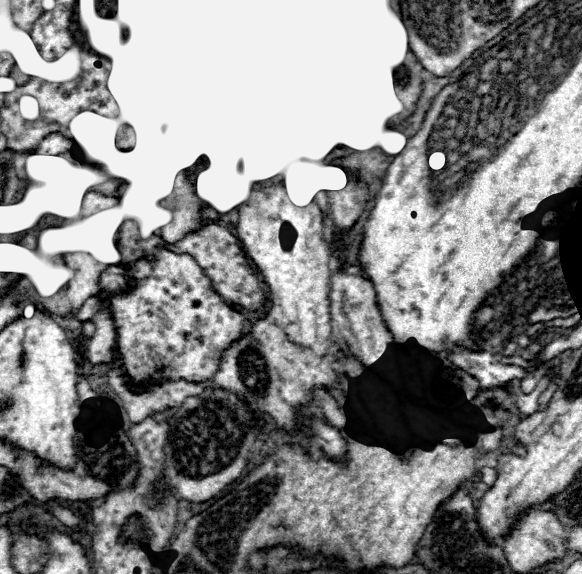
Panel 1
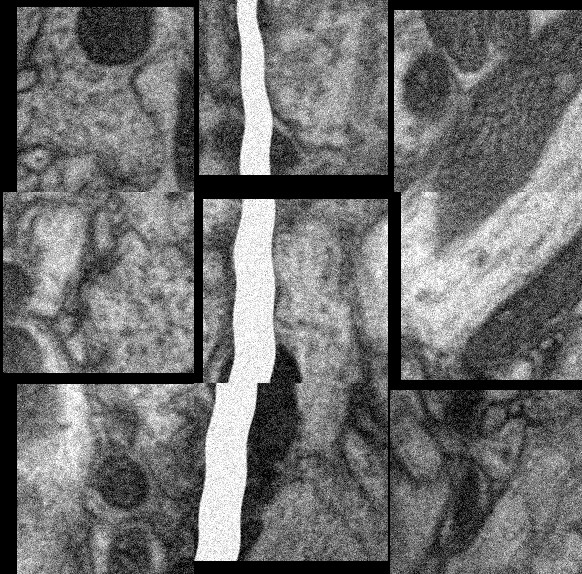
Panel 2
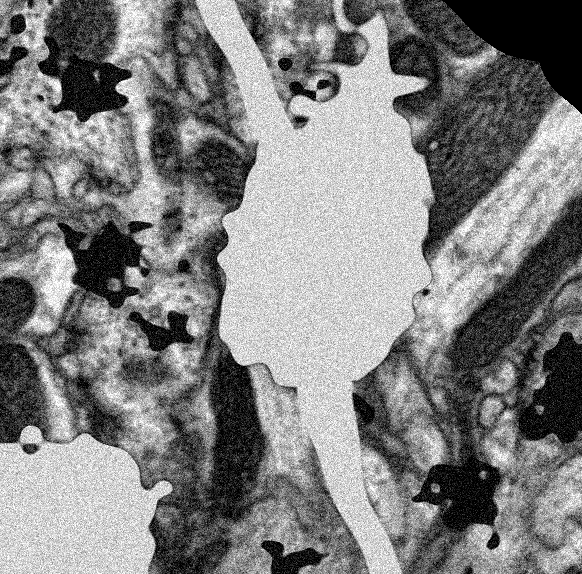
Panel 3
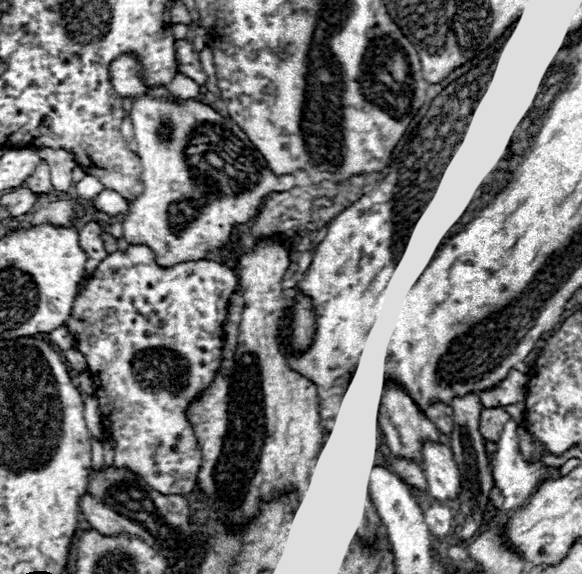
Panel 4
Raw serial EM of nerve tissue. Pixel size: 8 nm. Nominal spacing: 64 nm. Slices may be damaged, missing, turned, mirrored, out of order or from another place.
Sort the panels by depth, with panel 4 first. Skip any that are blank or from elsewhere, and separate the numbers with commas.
4, 3, 2, 1

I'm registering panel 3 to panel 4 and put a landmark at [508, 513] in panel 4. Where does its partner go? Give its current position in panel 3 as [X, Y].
[505, 499]

